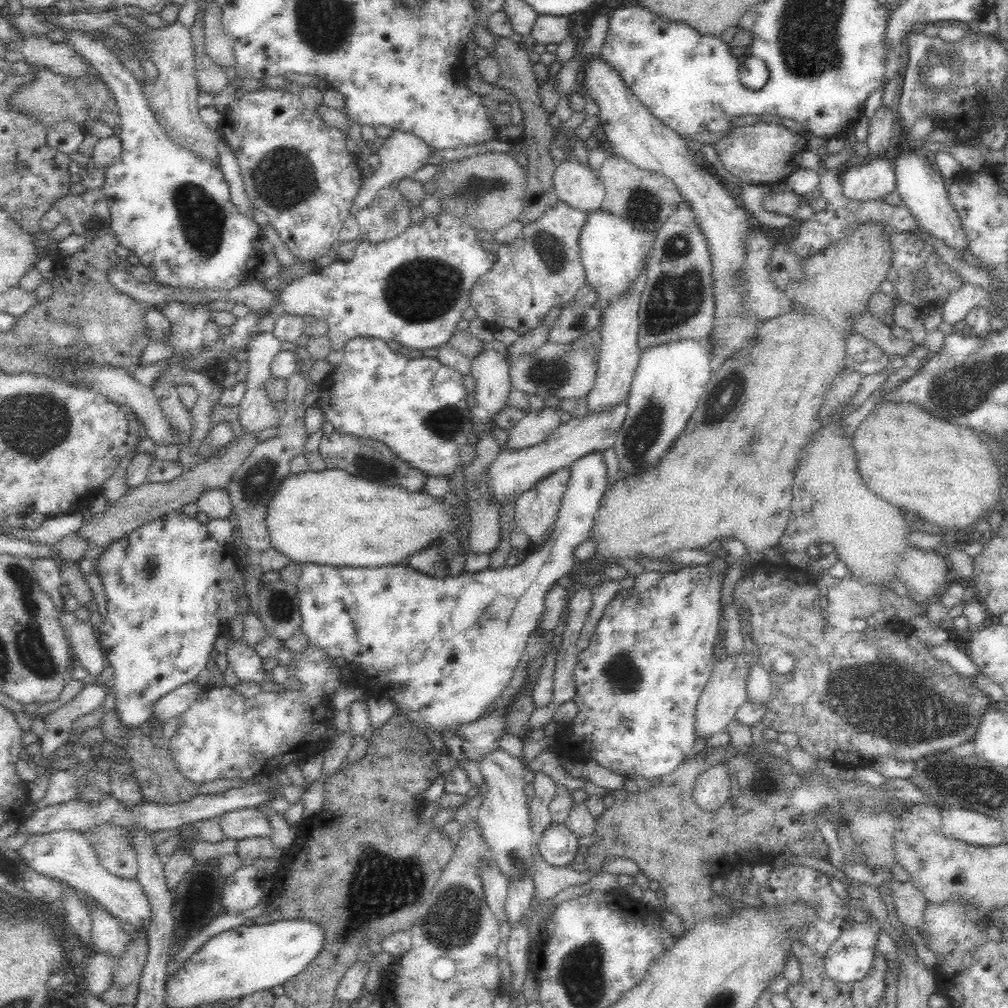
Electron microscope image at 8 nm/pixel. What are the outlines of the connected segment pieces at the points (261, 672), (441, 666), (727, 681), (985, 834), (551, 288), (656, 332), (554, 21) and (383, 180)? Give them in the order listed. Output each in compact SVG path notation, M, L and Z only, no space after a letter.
M231 640L226 656L230 670L236 673L240 682L257 685L272 683L279 690L285 688L283 685L289 678L287 668L278 665L274 671L264 670L263 659L256 653L256 649L246 645L245 640Z
M602 451L592 452L592 454L580 457L576 462L573 462L569 466L568 486L564 491L555 523L553 523L554 530L551 537L540 549L526 551L523 560L514 566L503 565L497 569L488 567L480 572L473 573L464 570L458 576L434 578L403 563L372 568L333 567L327 564L304 563L300 580L295 584L298 589L300 615L302 615L301 631L308 637L310 645L326 652L326 655L332 657L332 659L346 662L358 669L355 676L350 679L353 686L367 690L370 696L382 696L382 698L390 699L396 705L396 715L398 717L408 719L416 729L430 734L433 740L439 744L438 734L444 733L447 729L454 729L459 725L474 723L491 712L494 700L498 699L511 684L516 667L520 664L524 650L527 648L528 639L538 627L539 619L544 610L544 597L548 589L562 576L573 573L575 558L572 552L576 546L589 538L589 532L594 524L601 496L607 490L606 484L606 461L604 461Z
M743 649L740 655L732 657L725 654L714 663L710 681L697 702L696 722L694 722L697 738L709 739L714 734L728 731L729 725L735 720L737 711L746 702L748 692L746 691L746 678L748 678L748 670L752 663L745 652L746 650Z
M967 808L941 809L942 832L951 839L974 846L996 846L1005 842L1001 821Z
M559 200L538 221L523 224L521 236L512 243L502 245L492 241L482 241L484 251L496 254L497 259L472 286L470 306L476 310L476 316L485 320L493 329L512 328L518 334L525 335L540 325L552 308L568 304L574 294L584 286L585 270L581 263L579 237L588 216L585 211L568 207L566 203Z
M683 200L670 219L666 220L657 231L653 248L647 258L645 287L641 294L639 310L638 347L640 347L640 352L649 346L682 339L702 342L711 334L714 312L716 312L716 297L712 284L712 265L708 248L710 248L708 241L704 233L700 231L696 217L692 213L692 205Z
M538 15L531 30L531 43L544 44L554 48L570 35L568 15Z
M392 130L391 135L385 139L384 143L374 150L378 154L380 165L370 178L363 178L362 188L354 200L350 213L358 214L360 210L367 208L377 196L377 193L388 186L397 184L400 180L410 179L416 172L429 164L430 156L433 155L431 149L418 136L414 136L411 132L402 132L401 130Z

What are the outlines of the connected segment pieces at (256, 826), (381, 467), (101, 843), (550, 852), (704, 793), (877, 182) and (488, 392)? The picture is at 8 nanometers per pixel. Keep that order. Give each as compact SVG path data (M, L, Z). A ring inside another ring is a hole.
M248 807L220 814L218 823L226 838L237 841L262 836L271 836L272 827L259 807Z
M334 432L321 438L319 453L322 455L327 469L338 468L354 476L371 480L378 484L396 485L408 492L419 492L427 479L419 468L412 468L407 462L396 457L383 442L371 438L360 438L343 432Z
M96 824L85 831L85 836L106 871L126 880L137 878L138 859L132 842L127 839L128 830L121 826Z
M550 823L536 841L542 858L551 865L568 867L578 857L583 848L578 845L578 837L568 830L565 823Z
M717 762L698 775L693 800L702 810L715 811L727 805L731 794L731 779L728 774L728 767Z
M885 156L867 157L865 163L849 166L841 182L844 197L877 201L896 190L896 172Z
M488 346L471 361L471 375L476 379L476 406L486 410L487 428L492 430L496 427L493 416L507 405L512 390L507 357Z

